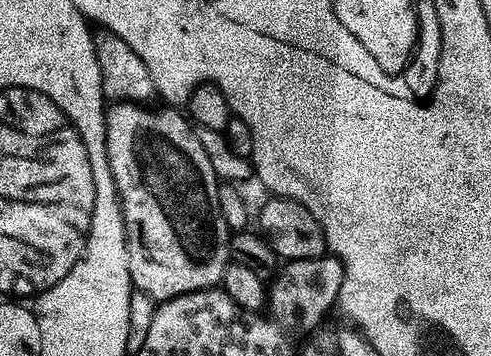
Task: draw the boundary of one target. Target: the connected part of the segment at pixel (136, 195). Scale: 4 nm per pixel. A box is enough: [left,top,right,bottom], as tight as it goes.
[105,103,231,304]

